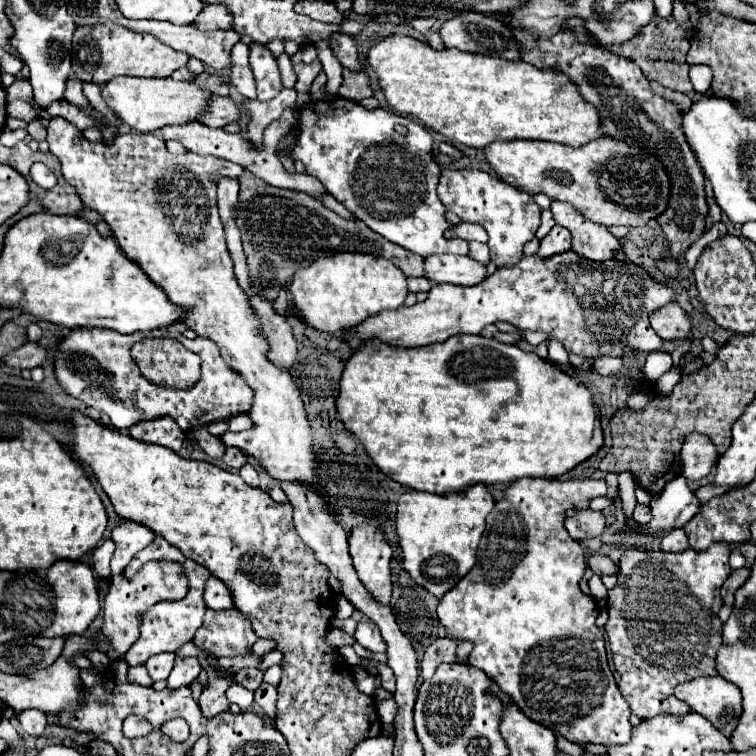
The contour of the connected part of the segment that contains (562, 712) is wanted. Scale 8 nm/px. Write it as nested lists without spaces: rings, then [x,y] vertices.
[[[518,479],[512,485],[508,485],[502,493],[502,499],[496,501],[494,509],[490,511],[490,515],[486,517],[486,531],[480,539],[480,547],[478,547],[478,561],[476,567],[466,575],[466,579],[462,579],[452,591],[448,591],[440,603],[438,603],[438,619],[440,623],[450,631],[452,637],[458,639],[466,639],[474,643],[474,651],[468,657],[468,663],[482,669],[492,681],[498,683],[500,691],[504,691],[516,705],[518,709],[530,717],[532,721],[562,733],[568,741],[572,743],[598,743],[598,745],[622,745],[630,741],[630,733],[632,733],[632,725],[628,721],[630,717],[630,707],[624,701],[624,697],[620,695],[614,675],[608,667],[608,659],[606,659],[606,649],[604,649],[604,631],[598,629],[594,625],[596,621],[596,603],[592,601],[592,597],[584,595],[580,589],[580,581],[582,575],[586,571],[586,559],[584,559],[584,551],[580,547],[580,543],[576,543],[566,531],[564,531],[564,519],[566,519],[566,511],[568,509],[588,509],[588,503],[594,497],[604,497],[606,495],[606,483],[604,481],[596,481],[596,479],[582,479],[582,481],[560,481],[560,479]]]

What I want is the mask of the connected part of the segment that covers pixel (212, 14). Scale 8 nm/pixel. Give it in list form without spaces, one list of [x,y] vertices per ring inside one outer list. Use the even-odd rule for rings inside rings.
[[[206,5],[198,15],[194,27],[200,31],[214,31],[214,29],[232,29],[232,15],[222,5]]]

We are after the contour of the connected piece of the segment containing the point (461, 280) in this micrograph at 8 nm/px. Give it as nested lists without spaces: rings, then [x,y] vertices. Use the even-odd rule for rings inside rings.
[[[432,255],[424,261],[426,277],[432,283],[452,283],[462,287],[478,285],[488,277],[486,267],[472,257],[460,255]]]

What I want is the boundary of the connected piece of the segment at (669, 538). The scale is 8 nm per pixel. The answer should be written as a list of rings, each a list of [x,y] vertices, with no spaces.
[[[674,529],[670,533],[666,533],[662,537],[662,543],[660,543],[660,549],[662,551],[668,551],[668,553],[680,553],[680,551],[686,551],[688,549],[688,537],[682,529]]]

